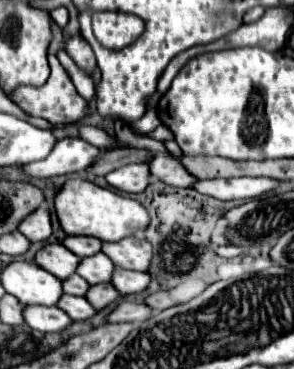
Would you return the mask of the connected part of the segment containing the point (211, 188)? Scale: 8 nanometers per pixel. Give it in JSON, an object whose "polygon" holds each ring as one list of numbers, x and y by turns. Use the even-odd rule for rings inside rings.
{"polygon":[[232,177,232,179,208,179,208,181,196,181,192,183,192,189,196,189,202,195,232,201,232,199,254,199,262,193,274,189,278,181,268,177]]}

